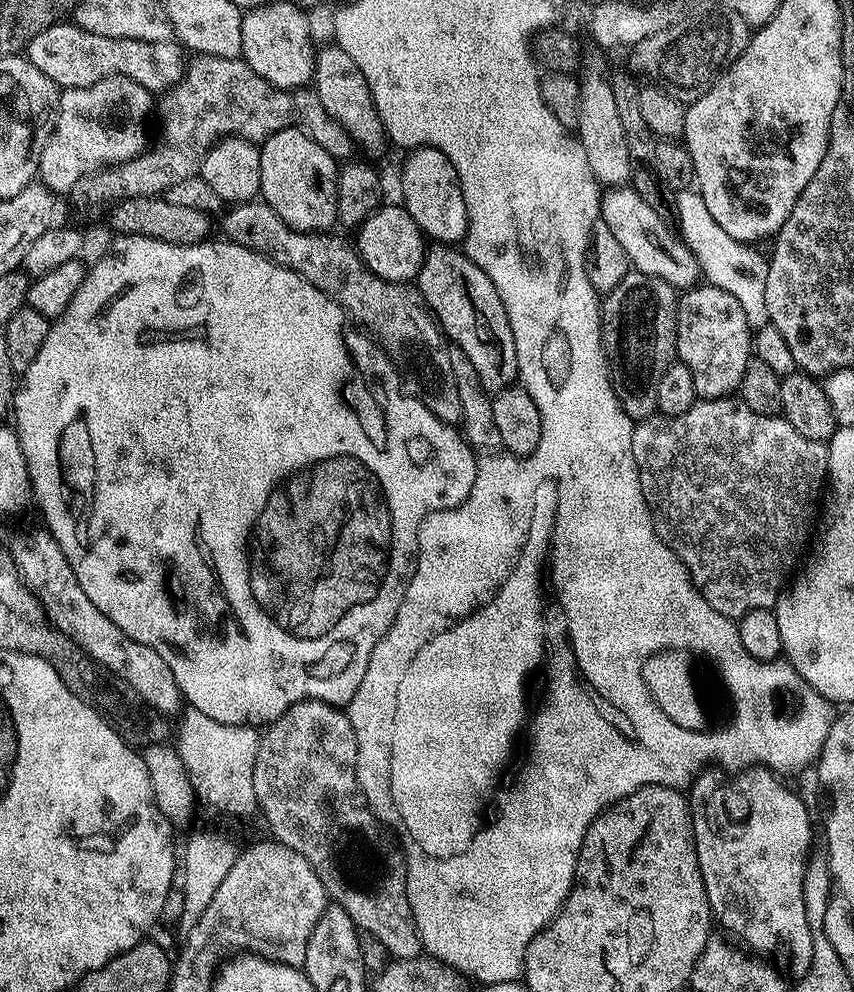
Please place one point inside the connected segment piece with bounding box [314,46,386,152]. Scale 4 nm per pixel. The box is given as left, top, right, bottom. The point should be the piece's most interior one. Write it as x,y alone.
342,88

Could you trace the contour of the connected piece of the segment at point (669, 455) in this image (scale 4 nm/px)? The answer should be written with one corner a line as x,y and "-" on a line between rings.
723,396
717,400
697,399
695,406
686,410
686,414
677,416
654,415
647,420
639,421
632,429
632,449
634,450
634,462
638,466
642,494
646,498
648,508
652,512
652,521
657,534
678,554
678,558
686,566
694,586
718,610
718,614
739,618
750,610
759,608
775,609
777,600
780,599
782,589
789,583
793,575
792,567
801,563
806,549
809,547
808,535
812,532
812,519
816,516
816,503
820,500
820,487
823,489
828,475
828,446
825,441
802,438
794,426
785,420
783,415
767,416
766,414
754,414
750,406
739,398

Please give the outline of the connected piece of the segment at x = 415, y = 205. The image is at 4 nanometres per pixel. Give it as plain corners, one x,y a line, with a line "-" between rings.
416,146
404,160
404,169
400,172
400,192
404,195
402,206
418,222
420,231
429,241
436,244
456,246
463,241
468,232
468,211
462,198
462,186
458,174
442,154
442,150
427,146

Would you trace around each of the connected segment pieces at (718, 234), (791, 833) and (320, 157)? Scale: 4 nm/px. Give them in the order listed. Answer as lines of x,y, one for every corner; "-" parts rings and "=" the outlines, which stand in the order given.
680,190
674,196
674,212
676,220
680,223
678,235
684,245
694,254
698,262
703,279
715,288
726,290
738,298
738,306
742,306
742,314
746,314
749,328
755,330
770,323
766,310
766,274
768,273
768,260
760,252
755,252
751,243
730,238
714,217
710,210
706,210
706,202
700,197
699,191
=
744,770
728,778
732,780
719,780
708,775
697,776
691,785
690,811
698,866
702,870
702,882
706,886
713,917
737,932
754,948
762,950
779,943
786,944
792,955
795,975
804,976
813,953
811,930
806,922
806,907
803,906
803,878
810,859
808,846
812,842
813,817
800,801
800,796
791,787
788,789
780,781
783,779
770,770
=
287,128
263,141
260,148
262,182
260,196
294,232
323,233
336,219
337,161
322,146
298,128

